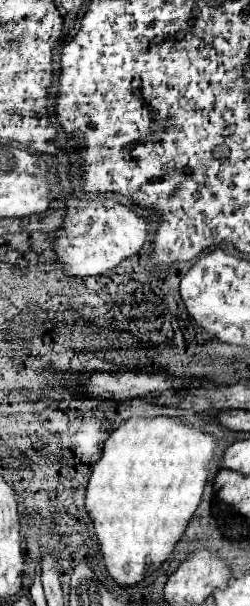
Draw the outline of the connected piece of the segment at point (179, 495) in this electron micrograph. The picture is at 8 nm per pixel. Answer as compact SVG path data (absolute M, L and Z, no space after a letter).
M137 413L117 427L105 441L103 455L95 463L87 483L85 507L95 525L101 543L101 553L109 575L121 585L135 585L143 579L147 569L157 569L181 539L189 519L193 517L209 475L209 463L219 449L219 437L187 425L181 417L151 417Z

